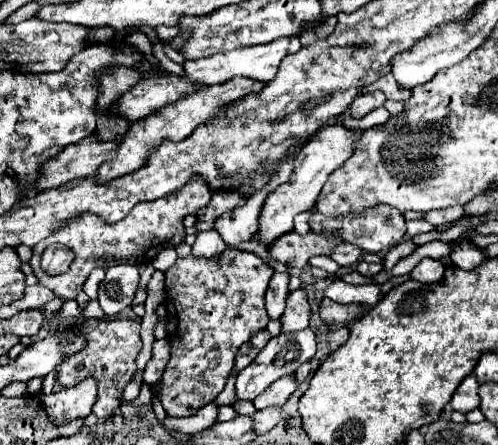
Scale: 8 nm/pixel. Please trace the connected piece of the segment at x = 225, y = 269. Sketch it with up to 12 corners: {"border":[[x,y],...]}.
{"border":[[227,248],[165,272],[159,400],[193,416],[269,322],[273,268]]}

